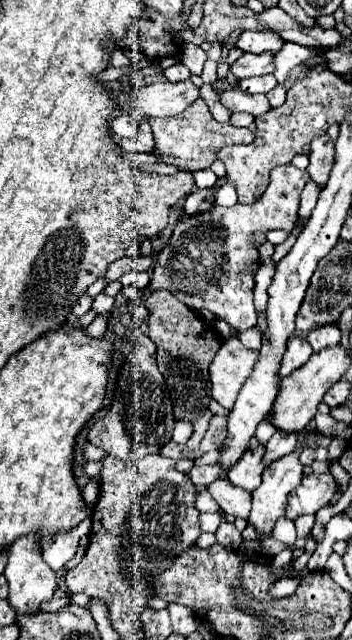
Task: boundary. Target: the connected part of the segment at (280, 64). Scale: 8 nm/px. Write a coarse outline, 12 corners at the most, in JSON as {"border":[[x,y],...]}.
{"border":[[285,43],[275,57],[275,79],[283,83],[299,63],[325,51]]}

